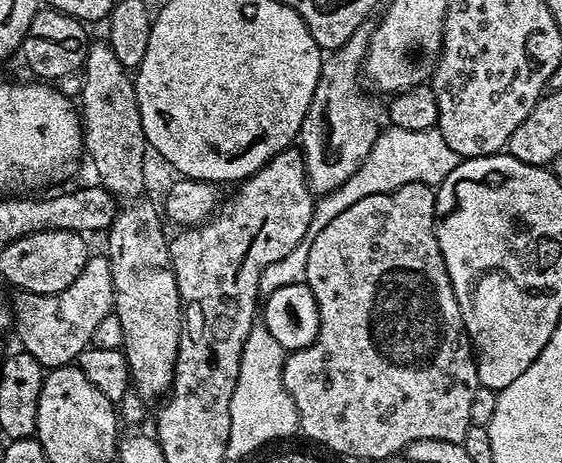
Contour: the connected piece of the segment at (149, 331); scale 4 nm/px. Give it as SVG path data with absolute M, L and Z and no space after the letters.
M100 39L93 40L88 46L82 76L84 82L78 98L78 109L82 114L87 156L92 156L92 165L100 176L99 184L108 189L118 202L132 201L128 206L125 204L118 209L116 218L106 230L106 256L112 268L114 312L122 322L123 350L126 363L130 363L132 386L136 388L138 395L142 395L144 401L156 403L172 388L180 346L180 328L184 326L184 305L180 301L178 279L172 270L168 250L170 237L169 234L164 234L165 222L162 220L161 210L157 206L155 209L150 202L140 198L144 193L144 149L146 153L148 140L142 131L142 115L138 111L136 87L129 70L125 69L122 63L118 63L118 55L114 55L107 40Z

